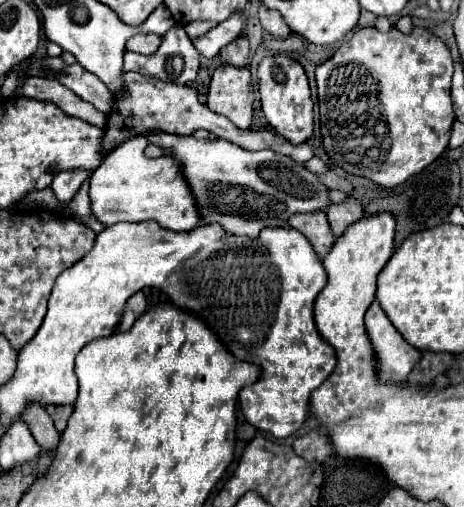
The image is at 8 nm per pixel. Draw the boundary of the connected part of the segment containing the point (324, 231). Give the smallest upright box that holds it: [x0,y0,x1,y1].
[288,213,336,259]

